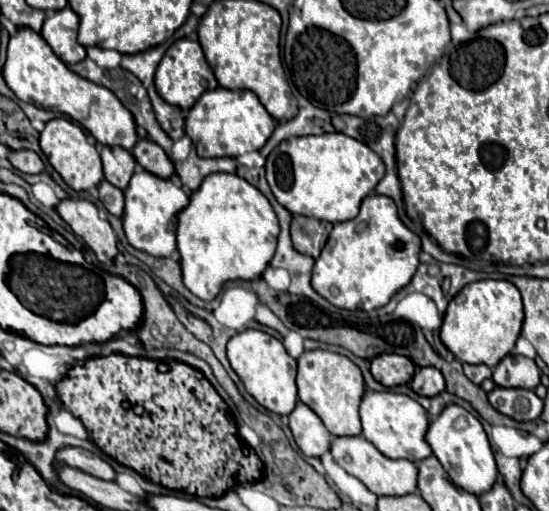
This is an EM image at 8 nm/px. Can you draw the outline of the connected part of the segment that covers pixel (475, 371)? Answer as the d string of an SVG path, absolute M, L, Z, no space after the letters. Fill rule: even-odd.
M462 363L462 367L464 367L466 377L468 377L472 383L476 383L476 385L480 385L484 379L488 379L488 377L492 375L492 369L490 369L488 365L470 365L470 363Z

